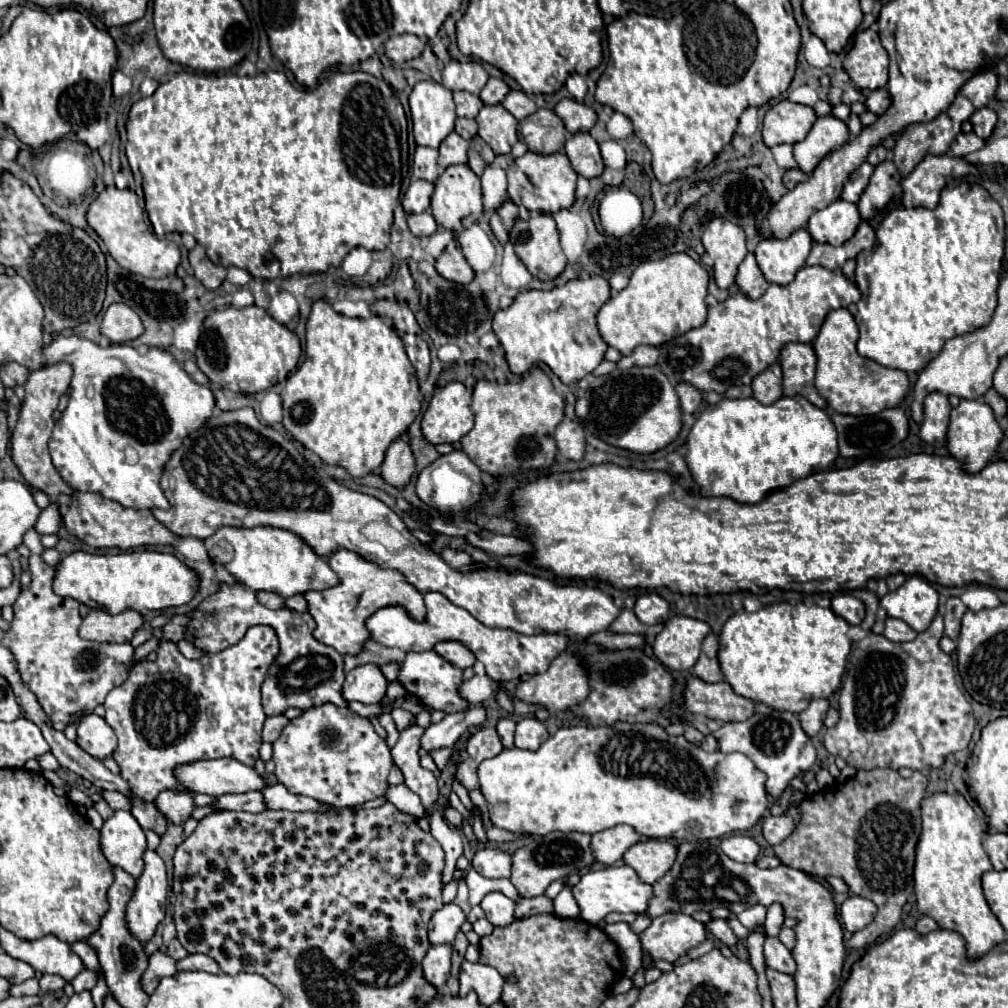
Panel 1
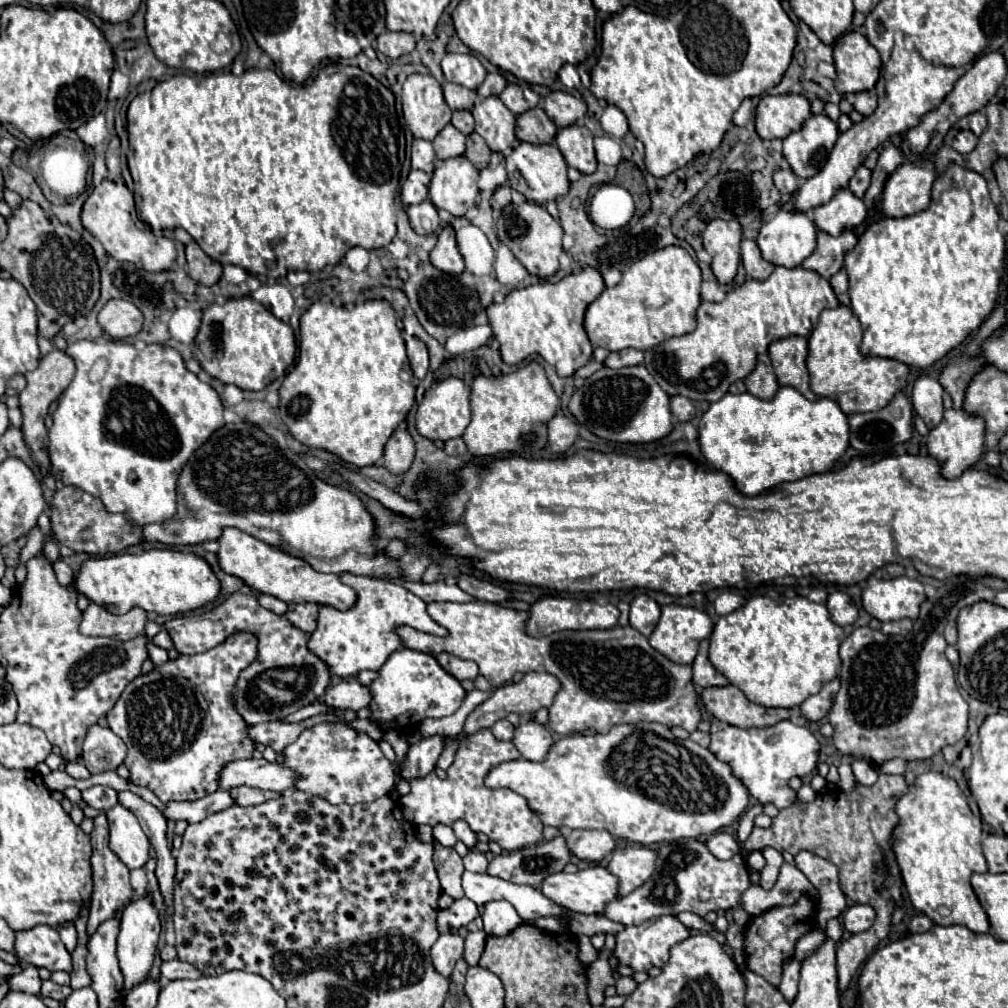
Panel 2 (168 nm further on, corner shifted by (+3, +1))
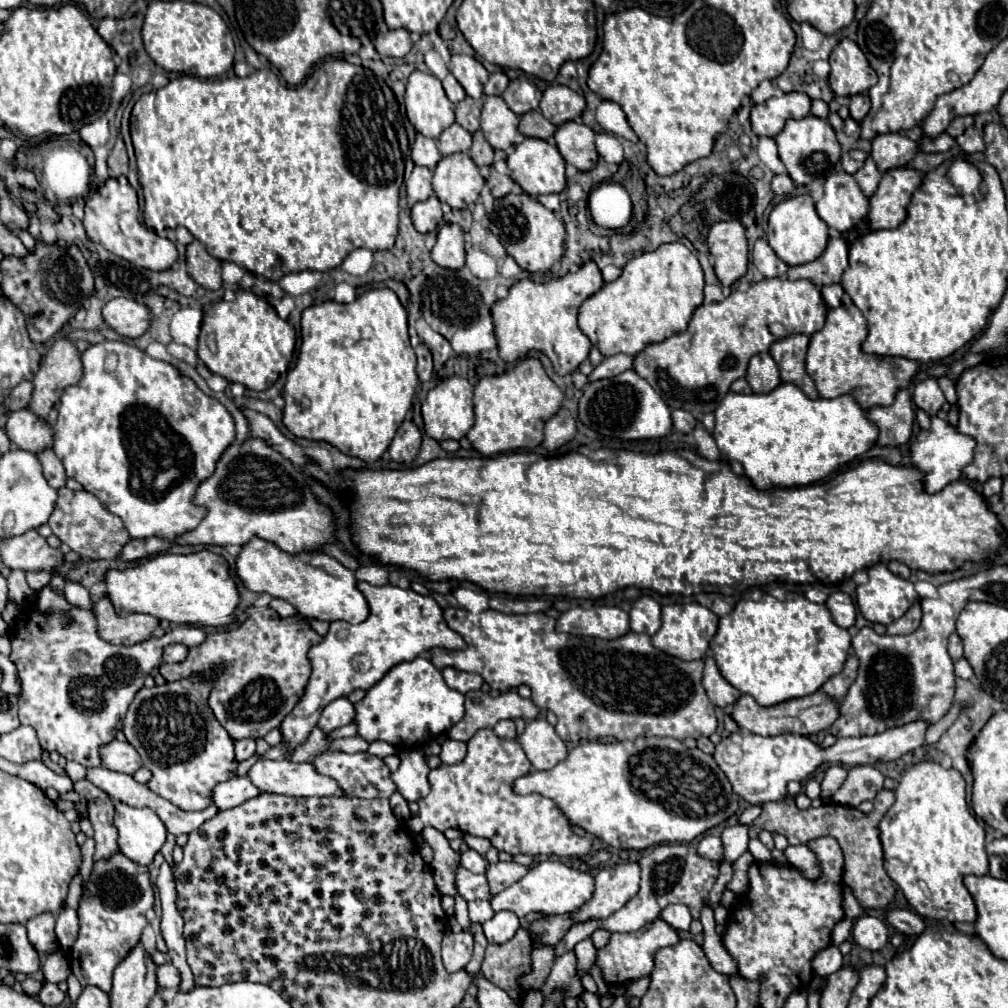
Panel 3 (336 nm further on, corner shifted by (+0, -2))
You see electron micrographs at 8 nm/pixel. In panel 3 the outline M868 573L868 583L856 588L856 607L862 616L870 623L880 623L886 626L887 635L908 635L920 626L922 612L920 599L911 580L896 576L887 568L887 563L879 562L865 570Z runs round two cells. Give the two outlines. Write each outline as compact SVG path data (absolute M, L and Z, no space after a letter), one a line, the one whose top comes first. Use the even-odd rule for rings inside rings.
M879 562L865 570L868 583L856 588L856 607L870 623L891 624L904 616L919 598L914 583L896 576Z
M918 599L898 620L886 625L887 635L908 635L915 632L920 626L922 612L920 610L920 599Z

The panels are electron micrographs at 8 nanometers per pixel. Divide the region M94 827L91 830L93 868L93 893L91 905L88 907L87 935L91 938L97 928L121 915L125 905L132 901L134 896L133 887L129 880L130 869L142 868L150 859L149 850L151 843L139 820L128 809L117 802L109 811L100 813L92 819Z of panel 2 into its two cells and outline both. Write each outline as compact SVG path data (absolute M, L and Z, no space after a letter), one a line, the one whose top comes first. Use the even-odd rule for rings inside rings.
M117 802L106 812L109 827L109 849L130 869L142 868L150 859L151 843L139 820Z
M106 812L100 813L92 819L94 827L91 830L92 857L91 866L93 868L93 893L91 905L88 907L87 935L91 938L97 928L121 915L125 905L132 901L134 896L133 887L129 880L129 869L124 863L109 849L109 827L106 819Z

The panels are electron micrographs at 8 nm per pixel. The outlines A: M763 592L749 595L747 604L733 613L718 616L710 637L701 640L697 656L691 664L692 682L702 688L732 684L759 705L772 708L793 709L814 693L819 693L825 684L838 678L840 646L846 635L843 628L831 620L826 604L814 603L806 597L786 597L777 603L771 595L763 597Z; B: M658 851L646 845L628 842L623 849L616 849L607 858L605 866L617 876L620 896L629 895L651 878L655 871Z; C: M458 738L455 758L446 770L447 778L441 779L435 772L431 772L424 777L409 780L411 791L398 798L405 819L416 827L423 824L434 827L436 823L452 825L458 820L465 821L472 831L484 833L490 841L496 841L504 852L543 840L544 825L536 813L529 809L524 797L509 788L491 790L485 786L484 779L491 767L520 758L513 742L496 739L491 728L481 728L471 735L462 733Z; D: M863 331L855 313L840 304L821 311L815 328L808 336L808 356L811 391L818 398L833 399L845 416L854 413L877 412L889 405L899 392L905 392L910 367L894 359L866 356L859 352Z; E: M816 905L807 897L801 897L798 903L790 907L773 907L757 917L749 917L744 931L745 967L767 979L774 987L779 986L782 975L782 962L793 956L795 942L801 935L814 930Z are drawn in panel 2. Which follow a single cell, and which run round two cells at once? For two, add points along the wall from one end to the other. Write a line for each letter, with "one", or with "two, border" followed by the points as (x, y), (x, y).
A: two, border (708, 637), (707, 656), (730, 683)
B: one
C: one
D: one
E: one

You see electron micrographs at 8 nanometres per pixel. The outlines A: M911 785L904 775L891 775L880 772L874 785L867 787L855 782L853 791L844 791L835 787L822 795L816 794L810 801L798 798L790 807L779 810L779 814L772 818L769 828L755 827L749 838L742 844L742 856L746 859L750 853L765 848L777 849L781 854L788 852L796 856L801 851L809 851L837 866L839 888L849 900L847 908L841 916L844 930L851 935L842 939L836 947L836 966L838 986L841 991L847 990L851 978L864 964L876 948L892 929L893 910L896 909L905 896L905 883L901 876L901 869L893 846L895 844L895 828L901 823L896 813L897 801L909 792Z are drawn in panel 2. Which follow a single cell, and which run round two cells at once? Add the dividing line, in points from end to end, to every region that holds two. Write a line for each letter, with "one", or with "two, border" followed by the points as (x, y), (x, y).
A: two, border (849, 903), (866, 903), (874, 911), (874, 919), (870, 927), (861, 932), (851, 934)

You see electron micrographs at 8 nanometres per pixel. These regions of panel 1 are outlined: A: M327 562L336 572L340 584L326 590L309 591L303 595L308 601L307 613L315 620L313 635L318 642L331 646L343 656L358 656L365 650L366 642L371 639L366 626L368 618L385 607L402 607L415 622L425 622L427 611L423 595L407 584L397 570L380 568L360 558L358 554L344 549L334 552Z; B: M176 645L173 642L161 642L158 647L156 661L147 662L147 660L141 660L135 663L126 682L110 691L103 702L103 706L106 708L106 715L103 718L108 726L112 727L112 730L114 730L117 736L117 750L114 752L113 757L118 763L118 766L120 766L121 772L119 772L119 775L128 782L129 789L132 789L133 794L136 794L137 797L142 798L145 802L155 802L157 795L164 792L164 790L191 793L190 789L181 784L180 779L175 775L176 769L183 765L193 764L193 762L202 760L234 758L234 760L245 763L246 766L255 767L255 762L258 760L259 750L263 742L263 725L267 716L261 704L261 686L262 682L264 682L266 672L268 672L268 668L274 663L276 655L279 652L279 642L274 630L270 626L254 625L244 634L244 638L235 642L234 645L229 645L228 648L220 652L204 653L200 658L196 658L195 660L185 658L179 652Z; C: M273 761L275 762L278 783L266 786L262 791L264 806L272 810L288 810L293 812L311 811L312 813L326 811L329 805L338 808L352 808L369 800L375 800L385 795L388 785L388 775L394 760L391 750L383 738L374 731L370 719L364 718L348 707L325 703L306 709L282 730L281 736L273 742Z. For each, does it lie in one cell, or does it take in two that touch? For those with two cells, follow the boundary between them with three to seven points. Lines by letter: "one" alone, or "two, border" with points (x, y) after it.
A: one
B: one
C: two, border (278, 783), (281, 783), (293, 793), (313, 797), (327, 806)

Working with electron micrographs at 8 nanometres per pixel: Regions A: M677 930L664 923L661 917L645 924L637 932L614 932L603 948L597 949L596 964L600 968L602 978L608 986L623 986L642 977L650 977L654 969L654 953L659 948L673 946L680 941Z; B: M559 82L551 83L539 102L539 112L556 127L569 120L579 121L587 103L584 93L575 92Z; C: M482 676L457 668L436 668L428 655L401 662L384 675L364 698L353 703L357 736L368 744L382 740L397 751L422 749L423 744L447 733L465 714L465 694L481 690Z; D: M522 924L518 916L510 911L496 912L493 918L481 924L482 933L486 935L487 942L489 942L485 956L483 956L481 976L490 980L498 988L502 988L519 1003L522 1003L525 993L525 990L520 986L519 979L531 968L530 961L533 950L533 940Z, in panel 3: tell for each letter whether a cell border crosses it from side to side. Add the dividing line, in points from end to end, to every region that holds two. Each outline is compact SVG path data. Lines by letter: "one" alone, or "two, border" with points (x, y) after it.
A: one
B: one
C: two, border (442, 671), (443, 679), (451, 687), (464, 695)
D: two, border (522, 926), (508, 941), (489, 944)

